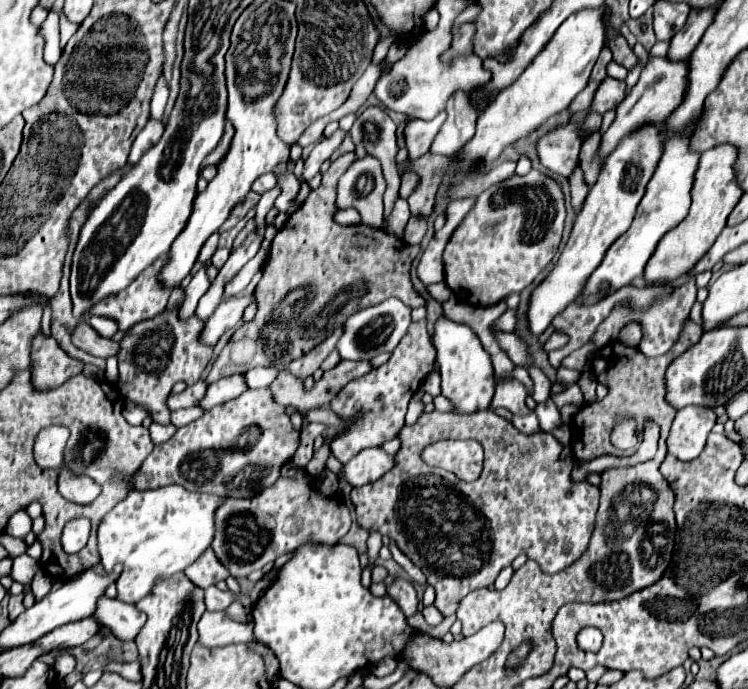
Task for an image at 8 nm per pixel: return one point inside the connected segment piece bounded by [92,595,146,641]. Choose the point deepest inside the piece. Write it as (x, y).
(124, 620)

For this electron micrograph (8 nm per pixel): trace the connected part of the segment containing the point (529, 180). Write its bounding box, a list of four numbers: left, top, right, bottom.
[444,169,564,307]

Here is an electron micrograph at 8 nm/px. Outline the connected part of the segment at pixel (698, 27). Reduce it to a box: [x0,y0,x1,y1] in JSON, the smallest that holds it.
[668,5,716,61]

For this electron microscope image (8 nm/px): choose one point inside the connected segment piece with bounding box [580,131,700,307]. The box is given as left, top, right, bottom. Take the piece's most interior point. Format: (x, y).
(665, 203)

